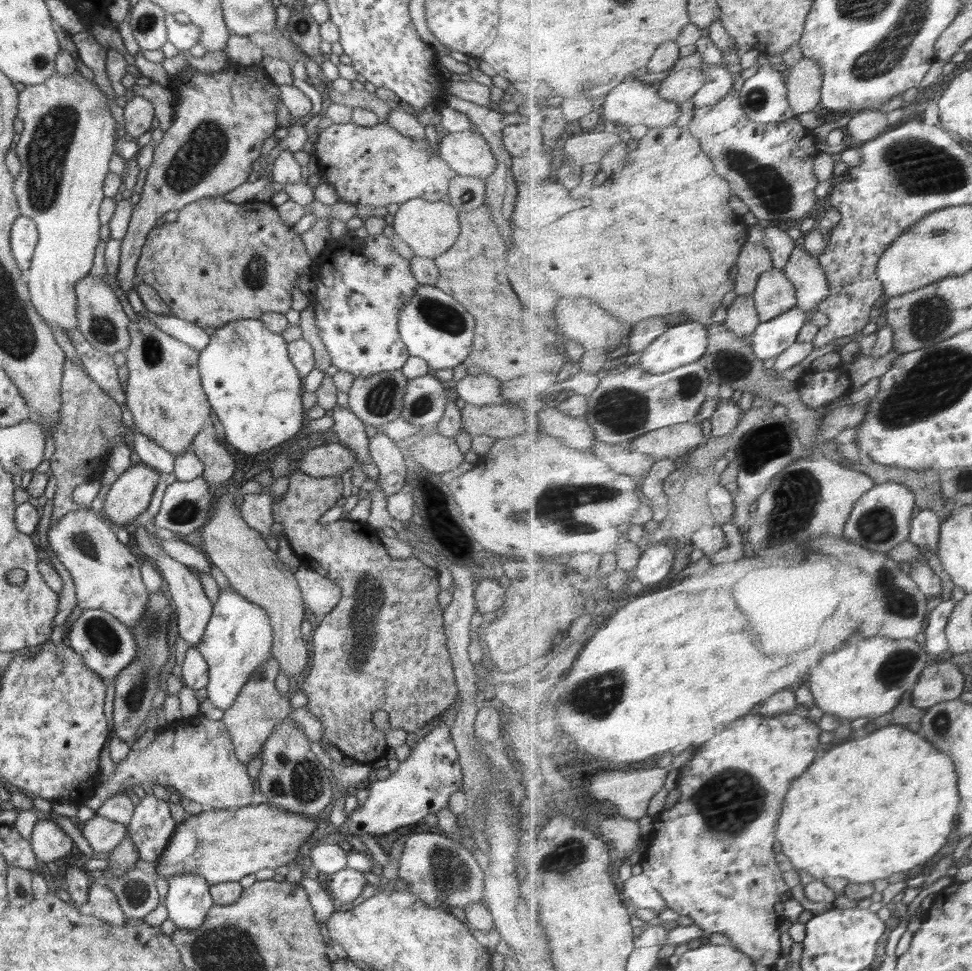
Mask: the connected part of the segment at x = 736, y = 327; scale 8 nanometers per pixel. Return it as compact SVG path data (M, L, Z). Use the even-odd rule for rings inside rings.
M755 294L739 295L734 304L728 308L725 326L741 336L749 338L763 322L760 320Z

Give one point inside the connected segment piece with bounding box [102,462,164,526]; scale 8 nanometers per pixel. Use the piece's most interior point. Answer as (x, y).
(130, 494)

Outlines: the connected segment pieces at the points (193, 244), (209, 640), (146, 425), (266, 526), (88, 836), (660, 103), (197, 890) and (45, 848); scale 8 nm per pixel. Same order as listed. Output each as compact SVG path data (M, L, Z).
M206 197L182 207L179 210L179 216L176 221L166 222L159 228L154 227L148 233L136 265L136 275L141 282L154 287L154 290L162 297L166 305L170 307L170 311L172 311L174 316L194 323L203 329L207 326L218 328L233 320L259 319L262 313L265 312L272 311L286 314L292 308L291 292L292 288L294 288L294 282L303 275L307 276L310 273L309 269L312 267L313 262L314 260L308 255L300 235L294 232L292 226L282 222L277 207L270 202L250 200L242 204L234 204L224 200L223 197Z
M229 587L220 591L202 637L197 650L209 666L209 681L205 686L207 699L214 708L224 711L234 704L240 689L248 682L248 677L252 676L260 664L272 657L272 626L266 611Z
M146 312L136 313L136 316L138 316L136 320L130 321L128 325L130 344L124 352L125 366L130 373L126 382L125 405L132 413L136 429L141 434L148 436L150 440L154 440L174 456L180 455L191 448L194 438L201 432L203 425L213 418L201 386L198 371L199 351L161 331Z
M270 493L246 494L244 502L240 506L240 516L260 534L269 538L269 534L274 524L271 515L271 505L274 498Z
M97 814L86 821L80 830L94 853L114 851L128 833L127 826L124 826L124 824L108 820L108 818Z
M636 78L634 81L624 81L619 87L612 89L602 106L604 119L622 127L633 127L638 124L648 124L651 128L668 128L678 124L682 118L682 103L664 99L660 91L653 85Z
M180 874L166 880L170 888L168 888L166 899L162 904L167 909L168 920L174 923L177 928L184 930L200 928L200 924L204 923L209 909L214 904L207 881L196 874Z
M52 818L36 821L30 842L35 858L43 863L66 857L74 845L70 836Z

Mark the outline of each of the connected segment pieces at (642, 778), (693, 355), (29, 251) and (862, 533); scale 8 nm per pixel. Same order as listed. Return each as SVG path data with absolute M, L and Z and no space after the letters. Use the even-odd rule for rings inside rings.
M657 764L650 770L632 770L632 772L620 770L619 774L618 772L604 772L594 778L594 784L590 788L590 796L598 800L610 800L619 806L620 815L632 820L640 820L650 814L648 808L650 808L654 796L666 786L666 778L670 774L670 769L662 768Z
M686 321L670 327L664 335L641 353L638 364L647 372L665 374L670 370L698 362L710 346L707 323Z
M18 215L10 231L11 249L19 269L28 270L39 239L36 223L27 216Z
M895 481L878 484L856 504L845 537L868 550L888 553L909 540L916 506L917 496L907 485Z

